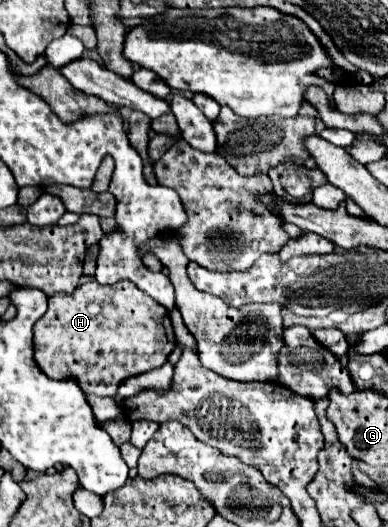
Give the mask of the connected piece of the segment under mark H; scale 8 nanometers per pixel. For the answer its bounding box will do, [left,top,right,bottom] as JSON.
[34,280,174,396]

